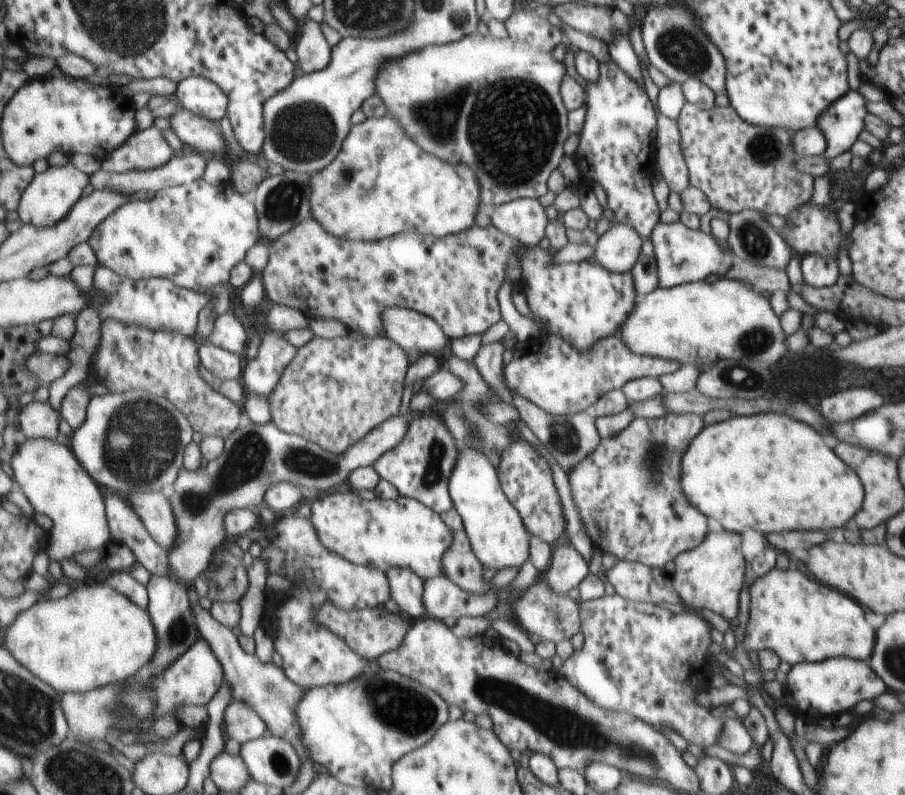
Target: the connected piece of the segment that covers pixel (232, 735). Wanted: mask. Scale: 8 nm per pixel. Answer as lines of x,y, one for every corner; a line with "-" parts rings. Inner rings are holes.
232,701
225,709
222,729
225,739
233,739
242,746
257,738
263,738
269,731
269,726
249,704

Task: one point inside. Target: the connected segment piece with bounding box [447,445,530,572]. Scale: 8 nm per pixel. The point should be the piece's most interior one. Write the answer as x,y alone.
498,537

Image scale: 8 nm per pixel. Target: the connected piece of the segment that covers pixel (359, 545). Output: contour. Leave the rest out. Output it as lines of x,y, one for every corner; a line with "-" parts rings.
351,488
338,489
310,502
305,508
313,526
319,532
321,542
327,550
338,554
347,562
356,565
369,565
385,572
387,568
407,568
413,570
423,581
435,576
443,577
443,564
441,556
451,546
451,532
434,510
423,506
412,498
397,496
394,499
382,499
375,496
371,500
361,499
358,493

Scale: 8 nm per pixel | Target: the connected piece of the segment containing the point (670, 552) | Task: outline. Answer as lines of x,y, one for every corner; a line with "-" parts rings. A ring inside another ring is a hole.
669,412
661,418
632,419
619,434
600,439
597,448
589,456
575,464
571,472
566,472
579,522
585,528
590,542
593,542
601,553
609,552
616,560
641,562
649,569
661,569
669,560
673,561
677,554
696,548
704,540
708,534
705,515
685,498
679,484
681,456
701,428
701,416
697,414

